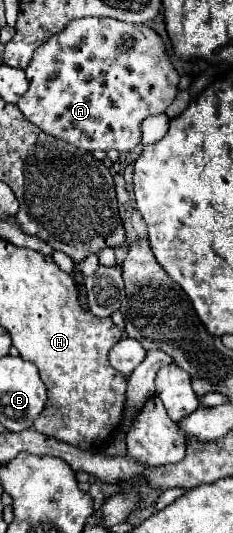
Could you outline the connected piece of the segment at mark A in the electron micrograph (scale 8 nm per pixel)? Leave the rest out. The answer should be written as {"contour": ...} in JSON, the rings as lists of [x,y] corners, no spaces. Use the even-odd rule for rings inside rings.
{"contour":[[[78,18],[62,34],[48,38],[26,68],[30,88],[20,98],[22,114],[46,134],[66,140],[82,150],[132,150],[142,140],[140,124],[144,118],[164,114],[178,94],[178,72],[166,56],[162,38],[148,26],[126,24],[114,18]]]}

